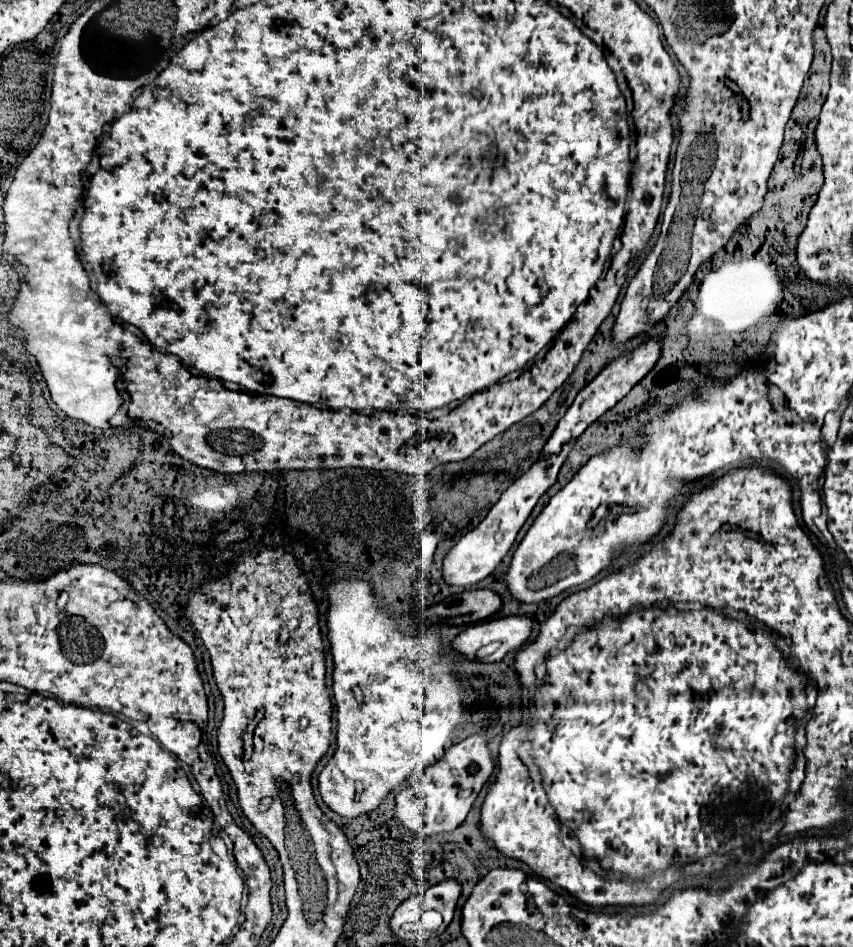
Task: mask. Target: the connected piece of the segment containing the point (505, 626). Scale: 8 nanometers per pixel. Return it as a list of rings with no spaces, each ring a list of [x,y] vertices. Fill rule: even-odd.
[[[514,614],[514,616],[500,616],[494,620],[486,620],[474,626],[468,626],[464,632],[456,636],[452,646],[464,654],[464,656],[476,656],[476,652],[490,644],[490,642],[500,642],[498,650],[484,658],[484,662],[498,662],[502,660],[508,652],[520,650],[526,640],[530,638],[534,628],[534,618],[528,614]]]

